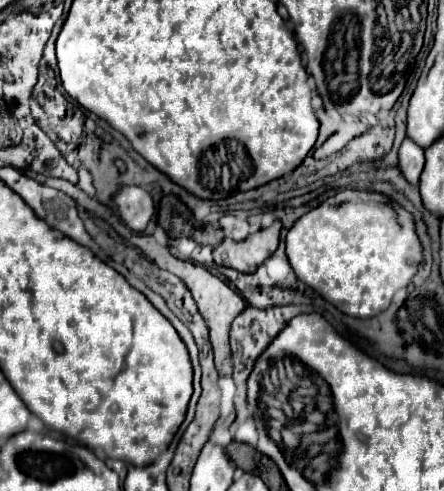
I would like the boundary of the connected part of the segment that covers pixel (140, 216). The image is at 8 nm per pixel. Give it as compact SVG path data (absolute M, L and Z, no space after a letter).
M119 186L113 196L121 220L135 232L143 232L151 216L155 214L155 204L150 194L139 186Z

